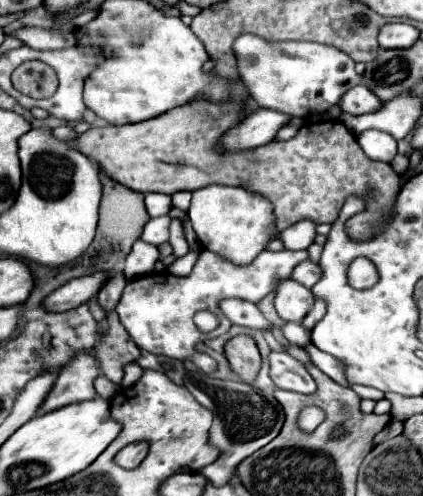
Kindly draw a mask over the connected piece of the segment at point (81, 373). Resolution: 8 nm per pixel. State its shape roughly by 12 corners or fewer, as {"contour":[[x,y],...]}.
{"contour":[[87,352],[61,366],[41,404],[45,414],[96,396],[97,360]]}

